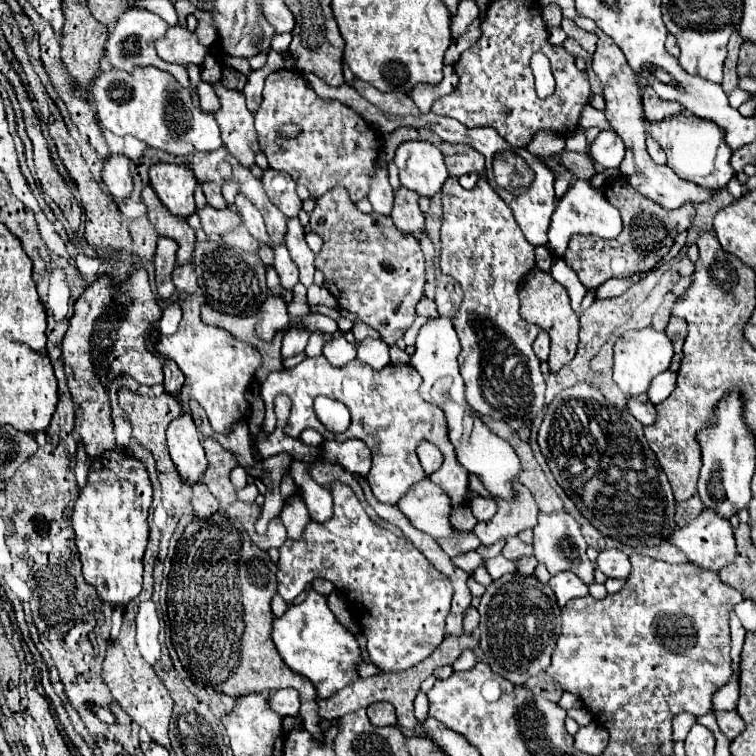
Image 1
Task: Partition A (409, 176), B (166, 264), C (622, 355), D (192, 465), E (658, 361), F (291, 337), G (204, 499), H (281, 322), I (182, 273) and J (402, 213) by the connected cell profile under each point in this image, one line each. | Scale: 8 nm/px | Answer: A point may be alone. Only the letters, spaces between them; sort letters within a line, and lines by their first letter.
A
B
C E
D
F
G
H
I
J

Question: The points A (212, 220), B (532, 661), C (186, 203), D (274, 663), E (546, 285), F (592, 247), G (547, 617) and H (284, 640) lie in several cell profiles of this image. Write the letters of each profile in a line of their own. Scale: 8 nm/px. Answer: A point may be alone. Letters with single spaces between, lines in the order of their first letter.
A
B G
C
D
E
F
H

